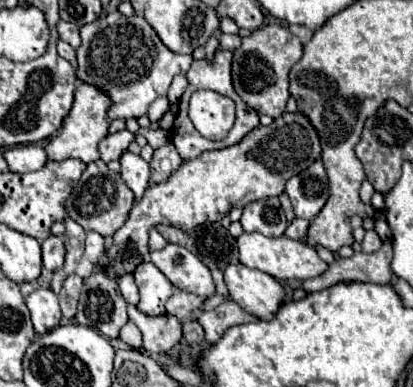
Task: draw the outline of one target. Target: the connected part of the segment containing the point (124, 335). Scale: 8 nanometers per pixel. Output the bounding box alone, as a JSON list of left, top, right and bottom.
[119,323,141,349]

